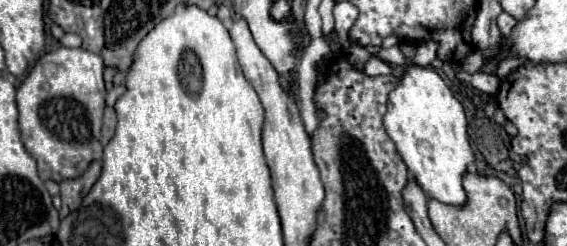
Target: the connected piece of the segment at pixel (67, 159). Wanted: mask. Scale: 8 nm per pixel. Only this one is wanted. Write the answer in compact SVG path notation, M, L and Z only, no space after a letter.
M58 48L52 52L46 52L38 58L30 74L24 78L24 82L16 90L16 104L20 100L20 134L22 144L26 152L36 160L38 174L42 180L54 180L62 182L60 178L78 178L84 174L88 164L92 160L102 158L102 146L100 146L100 126L102 126L102 114L104 114L104 80L102 80L104 62L98 54L92 54L84 48Z

